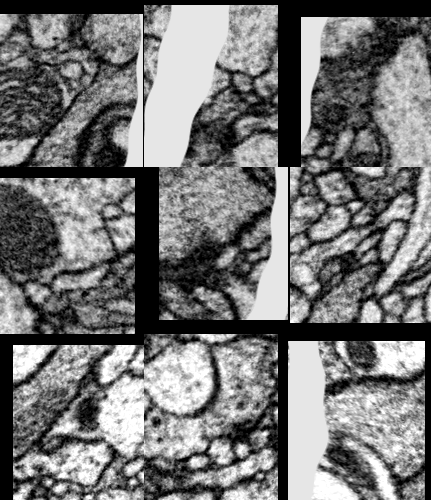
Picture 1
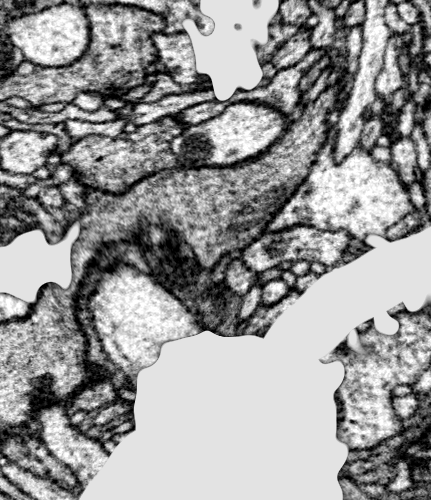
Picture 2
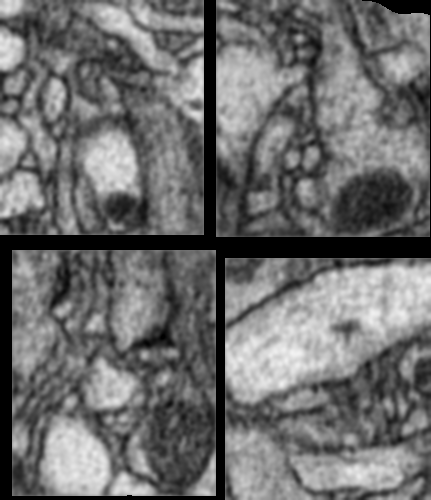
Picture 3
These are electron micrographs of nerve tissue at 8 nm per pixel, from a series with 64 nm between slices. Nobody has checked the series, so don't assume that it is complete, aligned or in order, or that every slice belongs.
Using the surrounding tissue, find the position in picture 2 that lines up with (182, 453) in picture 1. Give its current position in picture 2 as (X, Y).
(46, 100)

